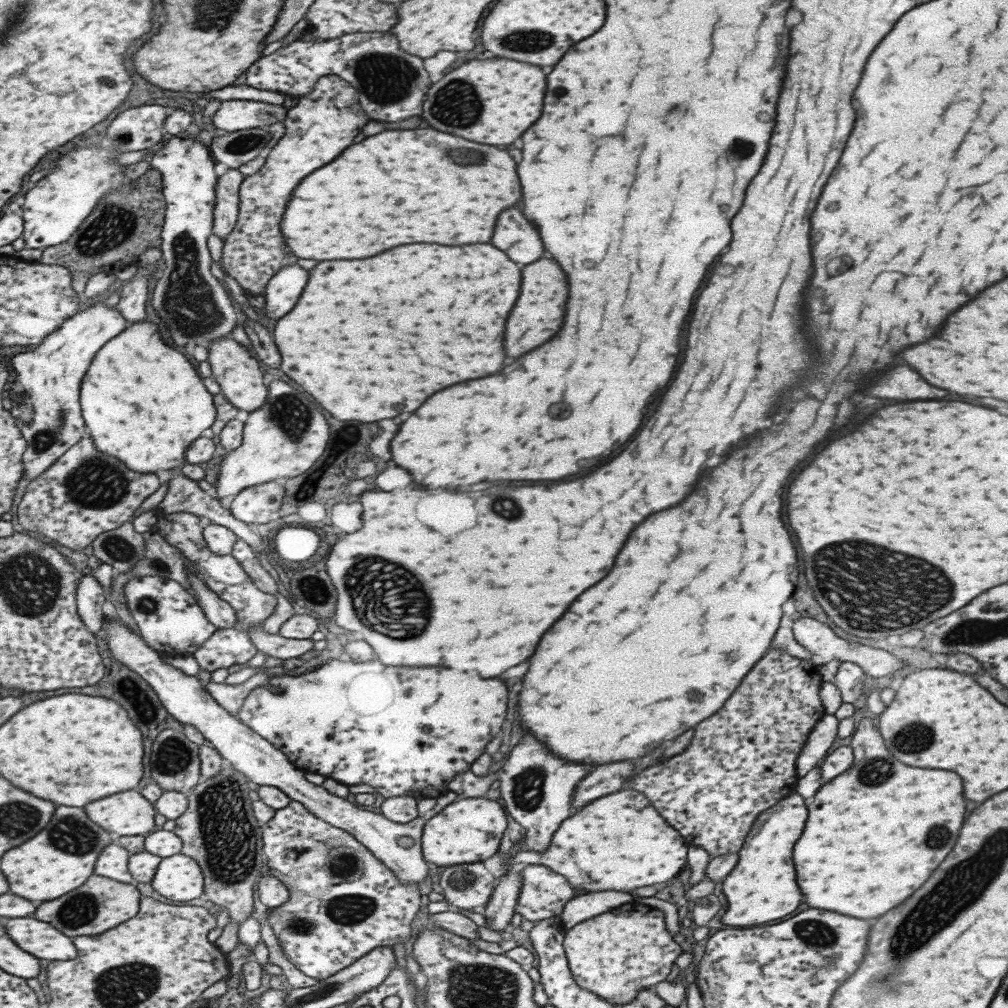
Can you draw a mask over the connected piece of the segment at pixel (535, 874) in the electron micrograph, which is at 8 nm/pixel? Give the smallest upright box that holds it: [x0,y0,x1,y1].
[514,865,583,923]

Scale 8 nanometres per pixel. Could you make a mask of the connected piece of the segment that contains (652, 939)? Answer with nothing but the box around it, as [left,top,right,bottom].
[561,904,682,1006]

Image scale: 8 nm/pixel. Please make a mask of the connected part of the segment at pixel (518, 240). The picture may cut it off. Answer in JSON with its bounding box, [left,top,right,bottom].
[491,208,543,264]

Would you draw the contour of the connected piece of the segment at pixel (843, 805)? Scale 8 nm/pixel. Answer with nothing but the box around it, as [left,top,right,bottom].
[793,718,965,918]

